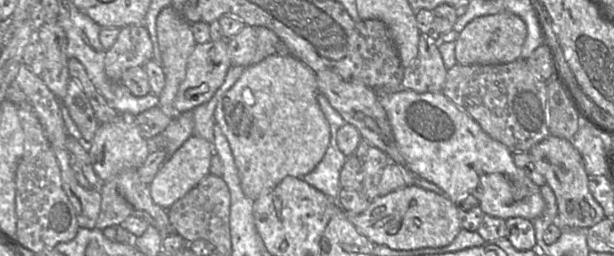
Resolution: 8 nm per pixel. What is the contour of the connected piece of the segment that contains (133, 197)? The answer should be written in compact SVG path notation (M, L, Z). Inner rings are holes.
M124 169L104 182L101 189L101 208L96 228L103 232L108 227L121 225L127 218L135 217L154 227L163 238L177 234L169 222L167 210L152 201L149 186L139 179L135 169Z

